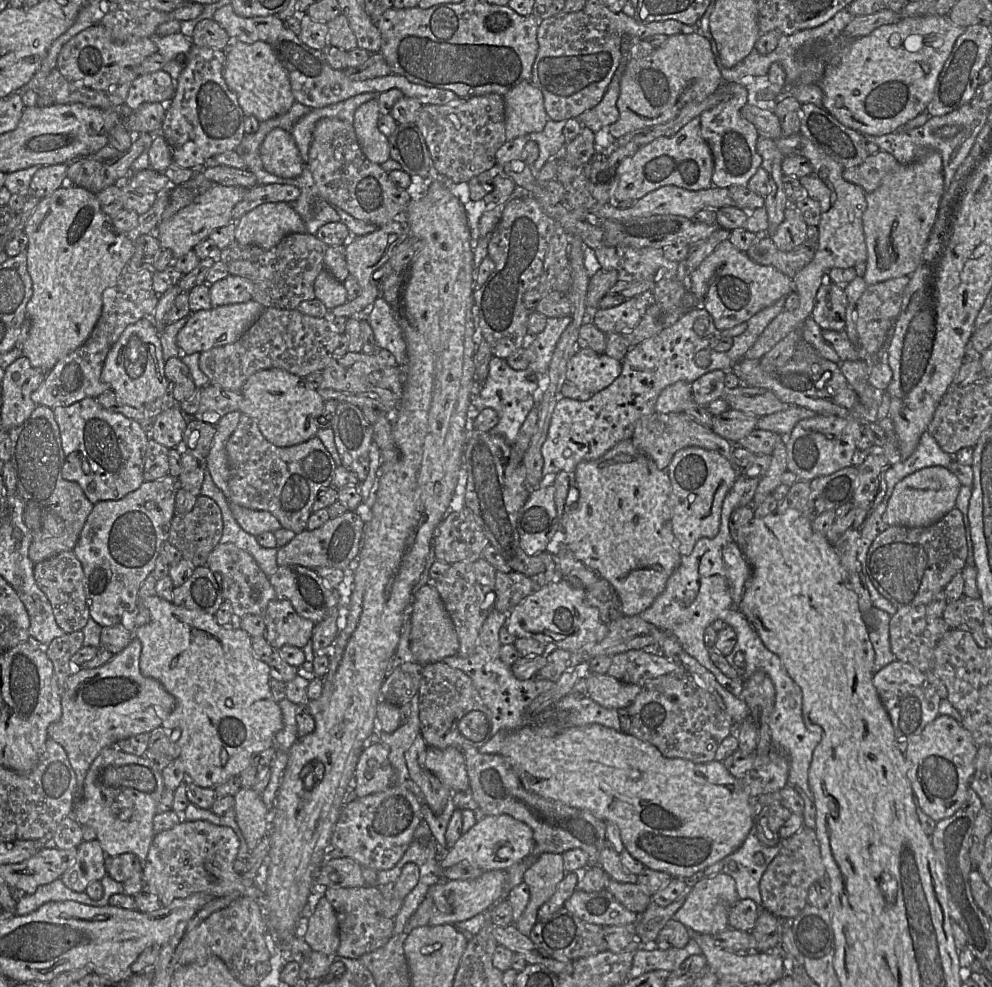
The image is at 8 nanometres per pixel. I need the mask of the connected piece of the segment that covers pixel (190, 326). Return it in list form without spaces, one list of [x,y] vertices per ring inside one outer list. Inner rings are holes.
[[[250,300],[245,303],[223,305],[211,307],[208,310],[191,312],[186,324],[177,334],[177,345],[182,355],[190,355],[234,343],[257,320],[264,309],[265,307],[260,303]]]

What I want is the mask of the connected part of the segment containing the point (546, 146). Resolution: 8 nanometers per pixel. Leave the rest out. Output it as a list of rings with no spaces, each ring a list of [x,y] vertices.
[[[548,118],[541,132],[528,134],[529,140],[536,142],[539,146],[539,156],[534,164],[530,165],[534,177],[536,177],[549,158],[555,156],[566,145],[563,135],[565,124],[566,121],[553,121]]]

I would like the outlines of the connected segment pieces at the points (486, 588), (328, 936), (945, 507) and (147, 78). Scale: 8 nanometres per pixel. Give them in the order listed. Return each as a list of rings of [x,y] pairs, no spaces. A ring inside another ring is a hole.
[[[485,559],[474,562],[456,562],[434,581],[434,586],[444,603],[459,640],[458,654],[469,657],[474,653],[476,640],[487,616],[495,609],[495,575],[496,569]]]
[[[326,897],[320,899],[308,921],[301,918],[297,936],[303,937],[313,951],[327,955],[336,954],[340,943],[338,920]]]
[[[947,467],[922,468],[895,485],[882,520],[889,526],[925,527],[932,525],[956,506],[961,486],[958,477]]]
[[[163,70],[138,76],[130,85],[125,104],[132,110],[147,102],[168,103],[176,91],[176,81]]]

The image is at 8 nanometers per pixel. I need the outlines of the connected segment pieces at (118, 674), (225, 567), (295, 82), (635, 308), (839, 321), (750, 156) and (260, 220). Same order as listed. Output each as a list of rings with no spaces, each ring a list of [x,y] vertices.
[[[134,637],[104,665],[87,669],[76,667],[62,690],[62,715],[48,729],[48,738],[66,751],[76,774],[75,803],[83,794],[86,775],[96,757],[107,747],[138,734],[150,733],[174,710],[176,701],[157,680],[142,675],[139,667],[141,641]]]
[[[219,543],[209,554],[206,565],[215,574],[224,600],[230,601],[235,616],[242,618],[247,614],[254,614],[264,618],[269,602],[276,599],[277,594],[270,578],[250,553],[232,543]]]
[[[227,4],[217,9],[212,19],[227,32],[231,41],[241,41],[246,44],[263,41],[269,44],[280,63],[288,72],[292,93],[296,102],[311,108],[322,108],[358,94],[366,92],[382,93],[393,88],[399,89],[407,97],[418,100],[422,105],[445,105],[459,99],[450,90],[415,84],[398,74],[390,74],[367,80],[353,80],[345,74],[344,70],[335,70],[330,67],[322,50],[315,50],[304,44],[297,35],[285,27],[284,22],[276,14],[243,17],[233,10],[232,5]]]
[[[633,297],[612,308],[599,308],[592,319],[592,324],[604,334],[625,334],[633,330],[641,318],[639,299]]]
[[[825,281],[818,289],[811,316],[823,330],[843,331],[847,306],[844,286]]]
[[[730,83],[731,98],[713,109],[703,112],[700,118],[700,134],[709,144],[713,158],[714,186],[728,188],[732,185],[748,186],[749,180],[762,165],[762,157],[757,152],[759,133],[756,127],[741,116],[742,107],[747,104],[747,89],[740,83]]]
[[[286,202],[264,203],[235,222],[235,241],[269,250],[286,235],[307,233],[300,215]]]

